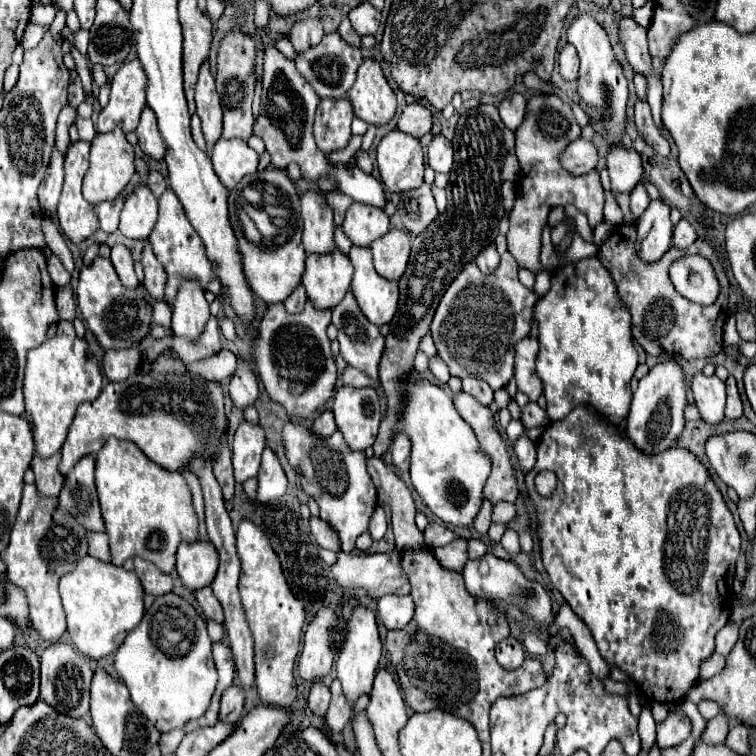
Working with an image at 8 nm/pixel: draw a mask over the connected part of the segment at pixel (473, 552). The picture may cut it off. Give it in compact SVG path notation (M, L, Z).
M468 539L469 559L477 559L487 553L486 545L480 539Z

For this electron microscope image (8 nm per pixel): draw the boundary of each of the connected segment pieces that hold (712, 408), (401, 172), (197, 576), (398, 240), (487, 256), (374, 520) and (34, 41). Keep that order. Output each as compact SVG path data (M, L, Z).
M701 372L691 378L693 402L707 424L719 424L725 416L725 384L717 376L703 376Z
M399 130L389 132L377 146L377 168L381 174L381 182L389 192L405 192L423 184L423 150L417 138L403 134Z
M195 540L193 544L181 544L177 550L177 572L183 584L191 590L209 586L219 566L217 550L211 542Z
M391 228L385 236L377 238L371 244L373 264L377 274L387 280L399 280L405 272L405 264L411 254L411 240L405 230Z
M489 244L489 248L483 248L477 254L475 262L483 274L493 274L493 270L497 270L497 266L499 266L499 254L495 250L495 244Z
M377 506L371 516L371 522L369 522L369 532L371 532L373 540L381 540L385 530L387 530L387 516L385 516L385 510L381 506Z
M29 23L24 31L23 42L20 42L20 45L24 48L24 50L34 48L43 38L44 34L48 30L48 27L42 27L39 25L35 25Z

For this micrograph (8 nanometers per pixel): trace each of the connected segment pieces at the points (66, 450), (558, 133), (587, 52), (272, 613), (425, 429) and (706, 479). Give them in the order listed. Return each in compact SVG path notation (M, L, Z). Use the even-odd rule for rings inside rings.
M135 372L125 382L109 382L97 400L83 402L77 408L61 448L61 474L67 474L79 458L97 454L109 436L135 442L147 458L169 472L179 472L183 466L191 470L189 464L195 456L213 462L219 454L221 434L229 428L229 416L223 404L225 394L219 382L195 382L187 372Z
M533 96L527 102L527 114L523 124L515 130L515 154L521 166L521 178L516 198L509 214L509 232L507 248L519 266L531 270L533 274L541 272L541 232L547 224L547 216L553 206L575 204L581 210L589 226L595 228L603 222L603 204L605 192L601 186L599 172L595 169L582 176L573 176L561 168L561 152L581 136L581 128L575 122L573 110L557 96Z
M577 14L569 28L567 28L567 42L573 44L581 58L581 70L579 70L579 96L583 100L583 106L597 118L601 118L601 124L607 128L609 136L613 138L613 144L621 142L621 134L625 130L625 106L627 106L627 80L621 72L621 64L617 62L609 38L605 30L597 24L593 16Z
M243 520L237 530L237 552L241 556L239 594L255 640L255 686L261 702L269 706L289 708L297 694L293 676L295 658L299 652L301 628L305 624L305 608L293 596L277 554L273 552L267 536L249 520Z
M407 378L405 388L407 388L407 400L405 400L405 408L401 412L401 428L409 434L409 438L413 442L413 450L411 450L413 488L419 492L419 496L431 508L431 512L437 518L441 518L445 524L469 526L469 524L473 524L477 512L481 510L483 486L491 472L491 460L481 450L473 428L469 428L469 424L455 410L453 398L449 392L445 392L443 388L427 382L427 380L417 382L415 378Z
M577 406L569 416L551 422L547 426L547 430L543 432L543 436L539 438L539 444L537 444L537 464L525 476L525 484L531 494L533 504L537 508L541 556L543 556L545 570L551 578L551 584L561 592L561 596L567 600L571 610L589 626L601 656L609 664L631 674L633 680L639 684L641 692L647 696L647 700L671 702L671 704L681 702L685 698L685 694L689 692L689 688L693 688L693 684L697 682L701 662L713 654L715 634L729 622L731 600L729 600L729 588L727 588L725 574L727 574L727 564L735 562L741 554L739 530L737 530L733 516L731 516L727 504L723 502L723 496L715 484L713 484L713 500L711 500L711 476L709 476L707 468L699 462L699 458L695 454L691 454L685 448L669 448L667 452L661 452L657 456L645 456L631 442L627 442L627 438L623 436L623 432L619 428L605 424L589 408ZM545 470L555 472L555 476L557 476L557 488L549 496L541 496L535 490L535 476Z

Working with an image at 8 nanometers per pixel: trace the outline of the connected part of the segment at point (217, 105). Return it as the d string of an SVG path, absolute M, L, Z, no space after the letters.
M205 62L199 74L199 82L195 88L195 104L197 104L197 116L201 118L203 136L207 142L205 154L213 154L213 144L221 138L221 102L215 92L215 78L209 72L209 64Z

